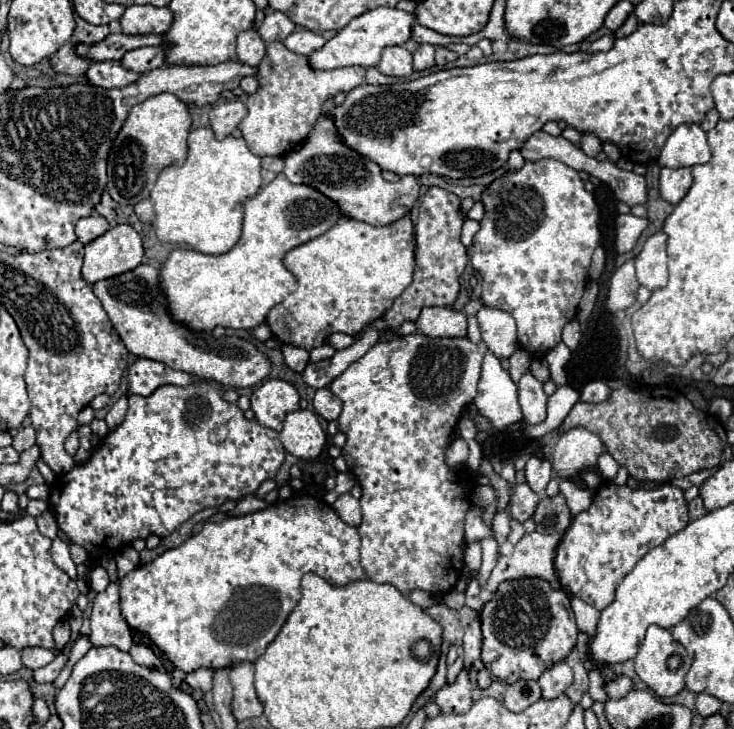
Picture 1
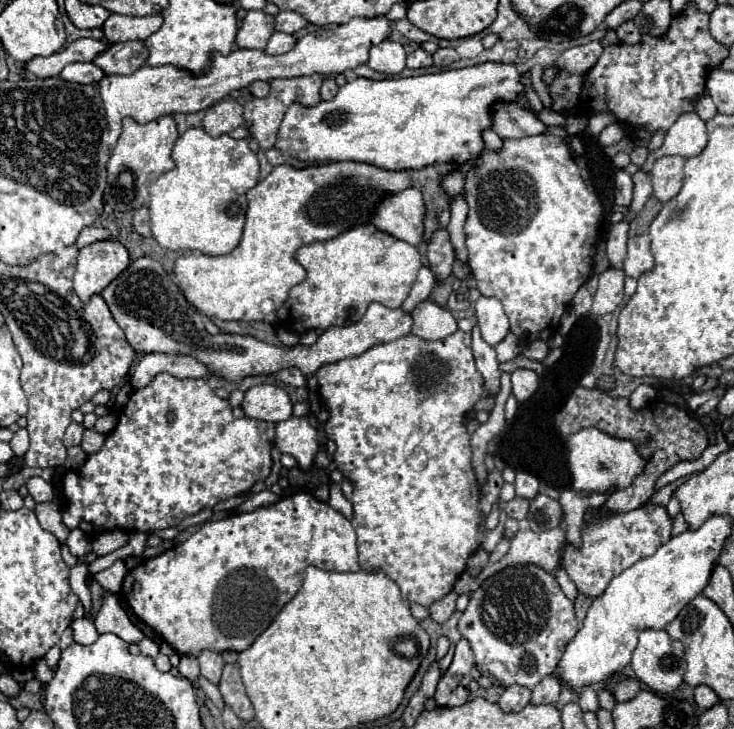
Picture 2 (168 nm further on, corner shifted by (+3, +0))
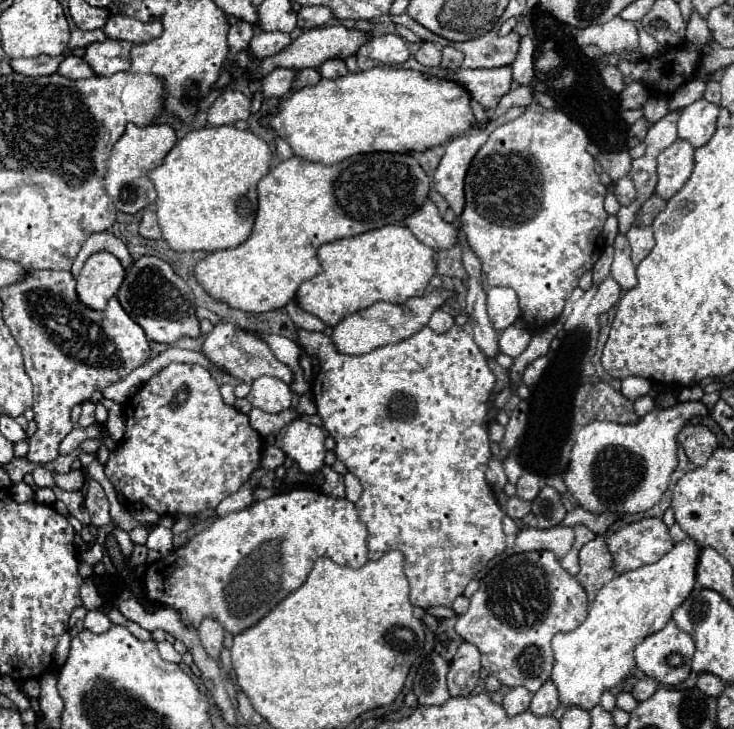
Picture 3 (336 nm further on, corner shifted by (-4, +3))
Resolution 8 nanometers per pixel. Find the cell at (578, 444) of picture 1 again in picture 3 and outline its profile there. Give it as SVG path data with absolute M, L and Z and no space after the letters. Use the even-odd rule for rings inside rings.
M685 402L667 410L651 410L635 424L617 424L617 422L589 422L585 424L575 440L569 468L565 472L565 486L577 500L577 504L593 514L639 514L653 508L663 492L669 488L671 474L677 468L677 434L683 426L697 414L707 414L707 408L701 402Z

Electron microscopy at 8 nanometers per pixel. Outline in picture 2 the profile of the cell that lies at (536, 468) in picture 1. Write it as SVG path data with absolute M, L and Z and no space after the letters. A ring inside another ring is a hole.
M518 471L514 487L516 487L516 495L524 497L524 499L534 499L540 493L538 479L528 471Z

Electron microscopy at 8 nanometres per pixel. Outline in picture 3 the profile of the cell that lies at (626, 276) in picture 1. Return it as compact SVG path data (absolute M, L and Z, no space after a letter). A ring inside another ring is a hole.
M609 276L605 278L599 288L597 288L597 294L595 298L591 300L589 304L589 310L593 314L603 314L603 312L609 312L617 302L619 302L619 296L621 296L621 286Z

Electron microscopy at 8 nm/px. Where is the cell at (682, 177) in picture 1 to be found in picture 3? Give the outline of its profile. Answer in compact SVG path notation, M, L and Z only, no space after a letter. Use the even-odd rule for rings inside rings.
M677 138L657 156L659 182L655 186L655 192L661 198L669 200L675 192L683 188L683 184L693 172L693 150L695 148L687 140Z

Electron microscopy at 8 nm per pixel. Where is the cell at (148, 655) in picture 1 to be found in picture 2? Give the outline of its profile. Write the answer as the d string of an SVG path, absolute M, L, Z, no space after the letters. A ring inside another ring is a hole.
M142 639L140 643L138 643L138 647L140 647L140 655L144 655L144 657L156 657L160 651L158 651L158 645L152 641L152 639Z

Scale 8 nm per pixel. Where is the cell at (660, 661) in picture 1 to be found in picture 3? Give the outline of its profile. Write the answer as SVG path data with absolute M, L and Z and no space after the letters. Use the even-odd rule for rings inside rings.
M671 620L663 630L647 636L637 648L635 648L635 662L637 668L641 672L645 672L647 676L655 678L657 682L665 684L665 686L677 686L681 684L689 672L691 672L691 658L695 652L695 644L693 638L689 634L685 634L683 630L677 628L677 624Z

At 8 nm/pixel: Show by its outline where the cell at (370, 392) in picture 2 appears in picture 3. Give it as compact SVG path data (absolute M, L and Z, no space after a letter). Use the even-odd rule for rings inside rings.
M455 324L443 334L425 326L399 344L381 346L361 356L337 352L323 332L299 330L299 344L309 356L313 350L309 340L313 340L313 336L319 336L323 342L315 346L319 354L323 354L321 358L333 364L333 368L325 370L321 398L315 400L315 406L327 432L335 440L335 456L363 486L355 508L369 532L369 560L379 560L389 550L401 550L405 554L405 572L409 572L411 604L419 608L451 606L453 600L463 594L467 582L471 582L493 556L505 550L505 512L485 480L487 462L491 458L487 402L495 386L495 376L487 366L485 354L473 340L471 326Z

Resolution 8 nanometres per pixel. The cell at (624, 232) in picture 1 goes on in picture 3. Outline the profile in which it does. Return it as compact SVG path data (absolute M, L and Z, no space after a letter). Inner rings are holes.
M621 234L615 238L615 258L611 264L611 278L615 278L615 282L623 290L629 290L637 282L635 264L631 262L631 250L627 246L627 238Z

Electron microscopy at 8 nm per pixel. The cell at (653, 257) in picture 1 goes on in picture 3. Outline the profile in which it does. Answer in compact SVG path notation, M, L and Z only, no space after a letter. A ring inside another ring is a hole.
M633 226L625 238L629 240L631 244L631 256L633 256L633 262L639 264L655 246L655 238L651 234L651 228L641 228L641 226Z

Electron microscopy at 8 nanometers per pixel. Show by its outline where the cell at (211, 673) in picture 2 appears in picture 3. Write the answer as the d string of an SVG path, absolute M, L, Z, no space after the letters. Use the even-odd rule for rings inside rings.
M203 618L199 628L199 638L201 638L201 644L205 646L207 654L215 660L219 660L219 652L223 648L223 636L225 636L225 628L215 620L215 618Z

